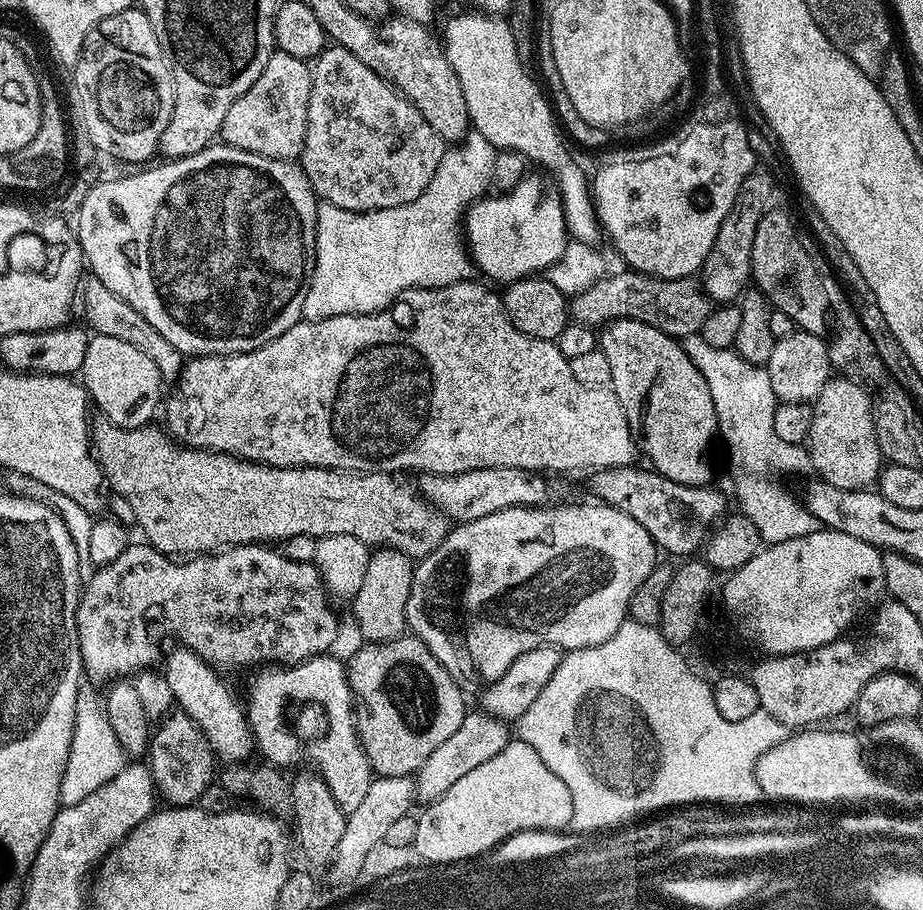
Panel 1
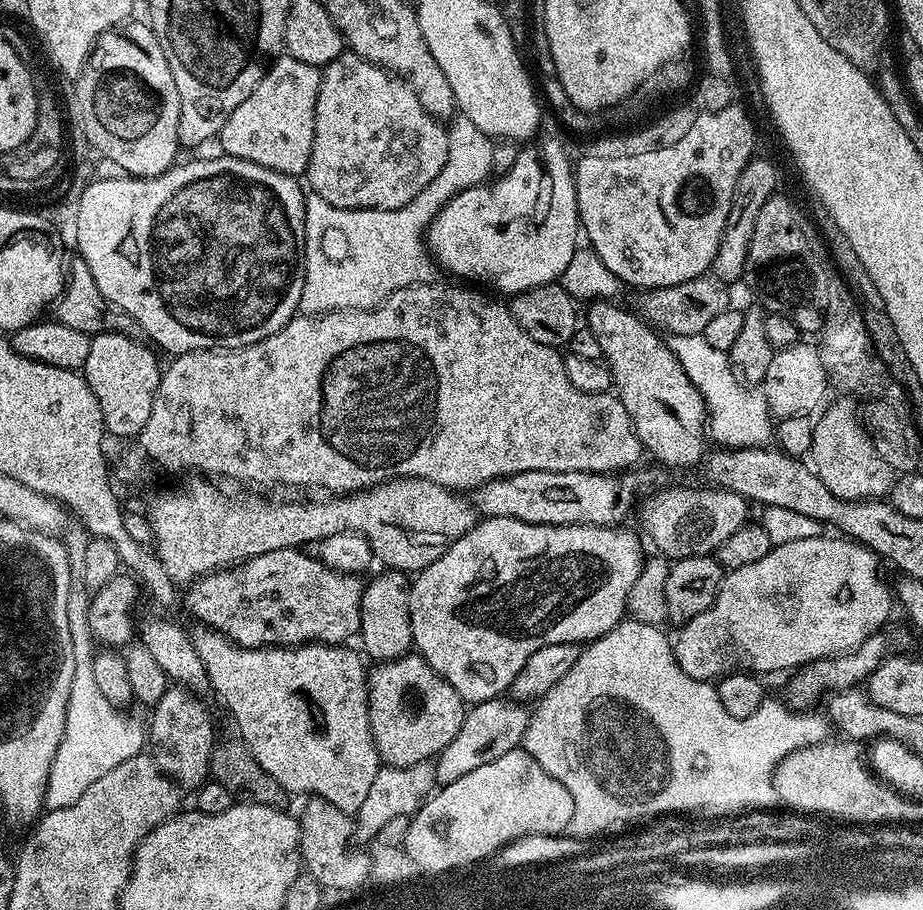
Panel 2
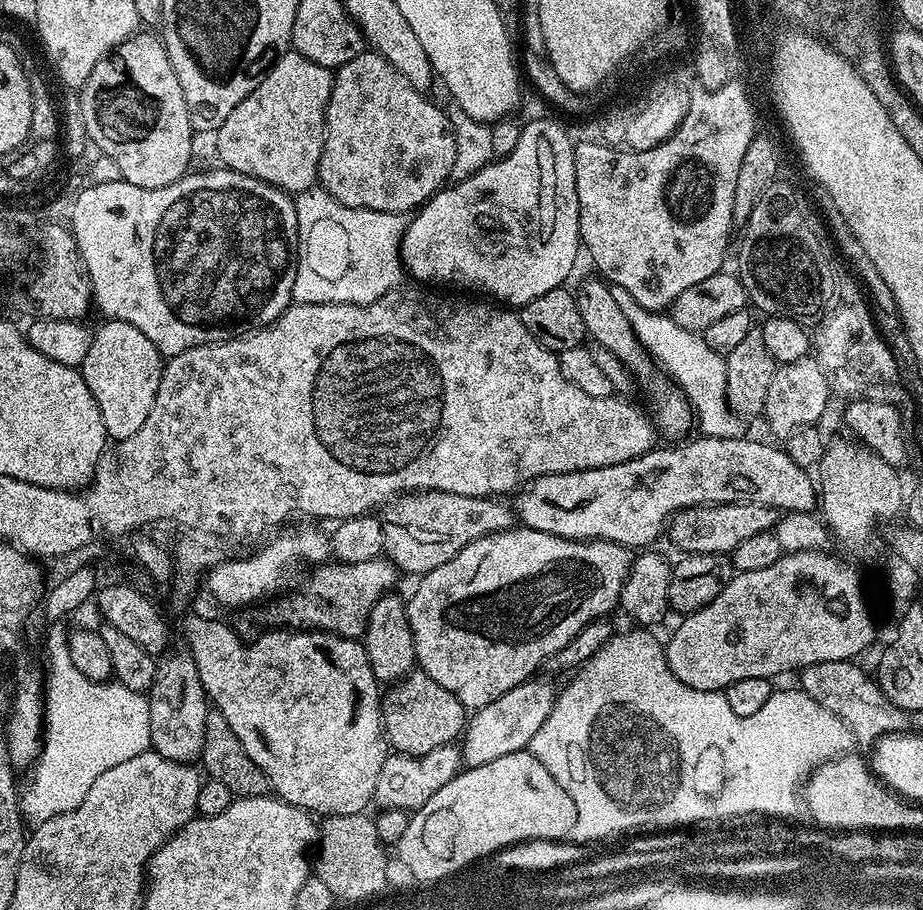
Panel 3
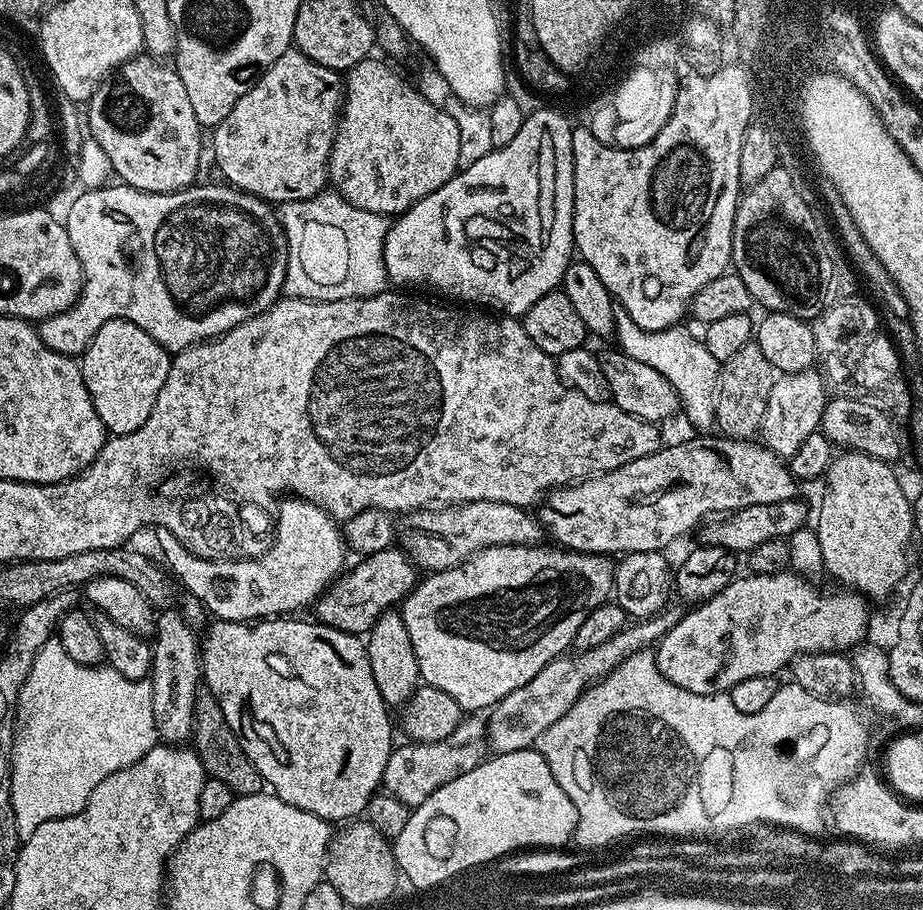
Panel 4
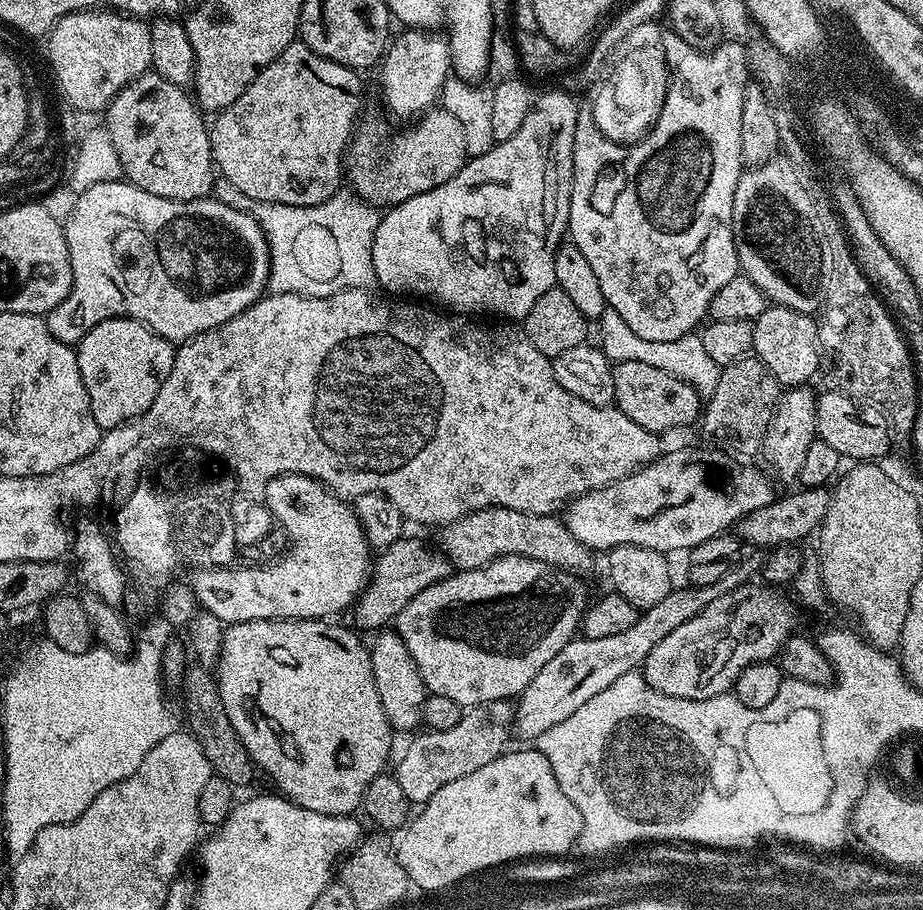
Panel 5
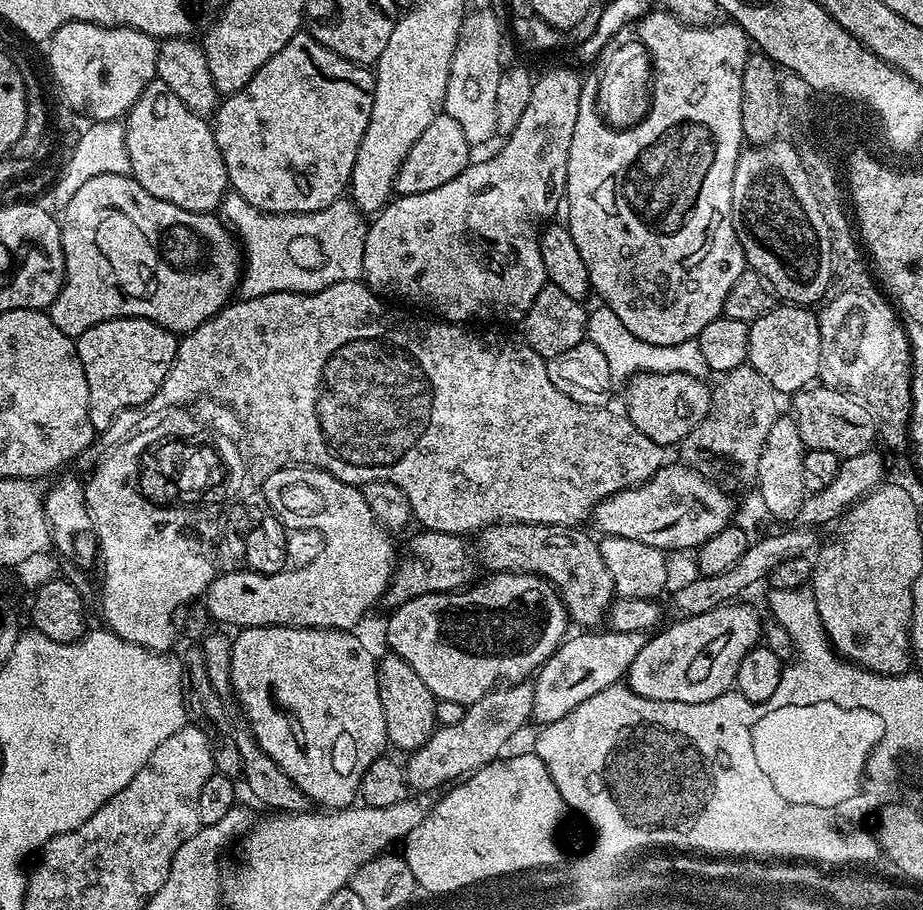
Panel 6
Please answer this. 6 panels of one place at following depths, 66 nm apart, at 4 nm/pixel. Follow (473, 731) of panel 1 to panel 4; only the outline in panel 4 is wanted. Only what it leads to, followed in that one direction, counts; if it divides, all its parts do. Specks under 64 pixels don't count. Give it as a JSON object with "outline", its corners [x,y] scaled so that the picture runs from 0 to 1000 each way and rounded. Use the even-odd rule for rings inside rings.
{"outline":[[[732,662],[725,663],[713,675],[703,677],[700,681],[681,685],[670,697],[665,697],[661,705],[652,705],[652,710],[644,710],[644,714],[621,715],[619,719],[602,722],[590,734],[583,736],[583,741],[579,741],[579,745],[574,745],[570,754],[557,758],[557,763],[548,763],[548,767],[541,769],[527,787],[532,825],[556,826],[577,821],[581,812],[592,802],[596,802],[596,798],[600,798],[600,793],[605,793],[605,789],[609,789],[609,785],[613,785],[613,780],[618,780],[618,776],[626,771],[626,767],[636,756],[661,741],[683,719],[705,713],[712,705],[718,704],[723,695],[742,680],[742,669],[739,670],[736,666],[738,667]]]}

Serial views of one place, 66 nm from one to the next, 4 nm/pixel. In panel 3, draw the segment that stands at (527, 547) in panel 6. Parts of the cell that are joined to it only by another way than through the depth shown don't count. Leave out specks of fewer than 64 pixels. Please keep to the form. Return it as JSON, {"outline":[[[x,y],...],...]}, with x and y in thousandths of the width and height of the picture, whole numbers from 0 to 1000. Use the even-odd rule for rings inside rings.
{"outline":[[[456,538],[434,543],[424,552],[415,555],[414,566],[416,582],[416,607],[419,614],[429,621],[434,630],[447,629],[451,635],[460,629],[479,622],[479,618],[488,618],[496,604],[501,604],[509,596],[514,596],[523,589],[530,589],[536,585],[547,585],[556,579],[557,563],[554,557],[541,554],[541,548],[527,545],[502,545],[501,543],[488,543],[486,541],[466,541]]]}

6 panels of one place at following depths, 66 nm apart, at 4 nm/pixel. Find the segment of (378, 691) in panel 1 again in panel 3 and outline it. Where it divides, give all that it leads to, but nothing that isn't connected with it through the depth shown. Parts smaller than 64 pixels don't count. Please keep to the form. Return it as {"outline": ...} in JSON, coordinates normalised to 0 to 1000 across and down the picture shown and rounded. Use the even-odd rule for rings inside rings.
{"outline":[[[454,736],[443,738],[415,762],[414,781],[421,819],[440,831],[456,831],[491,816],[505,799],[505,780],[501,771]]]}

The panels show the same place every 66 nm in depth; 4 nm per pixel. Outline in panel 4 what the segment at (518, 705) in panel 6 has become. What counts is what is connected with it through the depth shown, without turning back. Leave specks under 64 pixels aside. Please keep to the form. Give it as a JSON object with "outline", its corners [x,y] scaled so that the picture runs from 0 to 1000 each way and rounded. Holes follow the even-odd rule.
{"outline":[[[507,785],[498,792],[498,797],[488,807],[488,811],[475,815],[438,815],[438,819],[426,821],[423,833],[418,837],[414,866],[419,874],[429,875],[437,884],[450,886],[462,881],[470,868],[483,864],[483,859],[492,859],[501,851],[509,851],[514,842],[521,840],[530,830],[529,797],[520,785]]]}

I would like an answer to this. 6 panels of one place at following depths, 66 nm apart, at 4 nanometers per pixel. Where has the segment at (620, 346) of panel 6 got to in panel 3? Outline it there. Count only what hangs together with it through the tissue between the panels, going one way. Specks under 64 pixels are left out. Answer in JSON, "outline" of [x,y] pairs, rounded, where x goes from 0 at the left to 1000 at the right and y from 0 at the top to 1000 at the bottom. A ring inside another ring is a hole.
{"outline":[[[675,323],[668,324],[667,331],[670,341],[678,345],[687,367],[693,373],[694,380],[705,389],[707,397],[727,414],[732,425],[745,438],[757,474],[762,478],[778,481],[802,479],[803,458],[789,447],[785,392],[769,385],[759,366],[739,363],[739,358],[735,358],[735,354],[730,354],[727,346],[692,338],[681,325]]]}

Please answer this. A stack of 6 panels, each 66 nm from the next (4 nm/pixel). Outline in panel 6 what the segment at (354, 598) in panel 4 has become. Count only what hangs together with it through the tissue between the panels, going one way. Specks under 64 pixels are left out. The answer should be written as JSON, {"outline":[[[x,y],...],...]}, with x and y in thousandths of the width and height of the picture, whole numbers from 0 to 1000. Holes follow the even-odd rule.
{"outline":[[[452,584],[442,611],[434,610],[414,656],[415,667],[424,670],[467,651],[496,651],[517,636],[518,615],[512,603],[503,599],[504,590],[492,585]]]}

